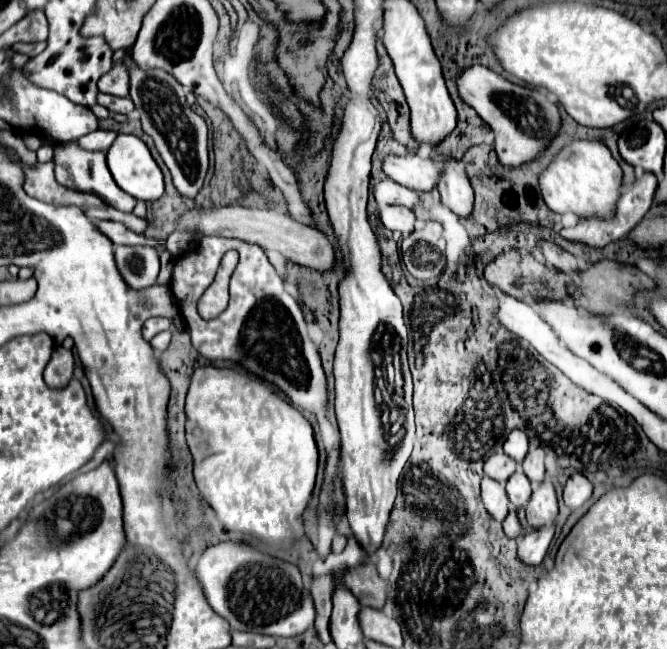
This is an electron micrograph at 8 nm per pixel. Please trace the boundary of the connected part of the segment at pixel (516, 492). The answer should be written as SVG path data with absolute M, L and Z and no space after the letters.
M518 468L506 482L506 492L510 502L516 508L524 508L532 496L532 484L528 480L528 476L524 476L524 472Z

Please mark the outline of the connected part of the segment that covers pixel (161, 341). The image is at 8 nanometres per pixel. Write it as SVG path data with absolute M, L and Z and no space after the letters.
M160 332L160 334L156 334L156 336L152 338L152 348L156 350L156 354L160 354L160 352L166 350L166 346L170 344L170 334L172 334L172 332Z

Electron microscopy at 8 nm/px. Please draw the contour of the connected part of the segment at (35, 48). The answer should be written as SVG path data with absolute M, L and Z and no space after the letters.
M18 42L18 44L14 44L12 46L16 52L20 52L20 54L26 54L26 56L36 56L36 54L40 54L44 48L46 48L46 44L22 44L22 42Z

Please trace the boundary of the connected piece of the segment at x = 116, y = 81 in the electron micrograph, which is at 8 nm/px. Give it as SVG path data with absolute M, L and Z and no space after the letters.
M118 50L114 52L114 68L98 80L98 90L100 90L100 92L104 92L104 94L112 94L112 96L128 96L130 72L128 72L126 64L122 62L127 52L128 51L126 50Z

